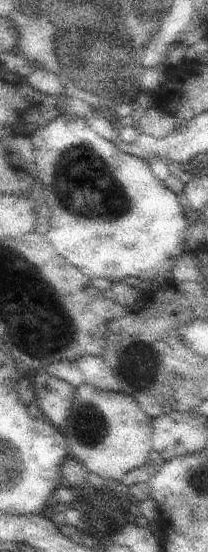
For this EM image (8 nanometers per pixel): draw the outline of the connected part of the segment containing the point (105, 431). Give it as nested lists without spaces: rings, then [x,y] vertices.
[[[87,382],[74,391],[74,407],[64,431],[70,453],[88,471],[122,482],[130,471],[144,465],[153,451],[153,418],[125,392],[98,389]]]

